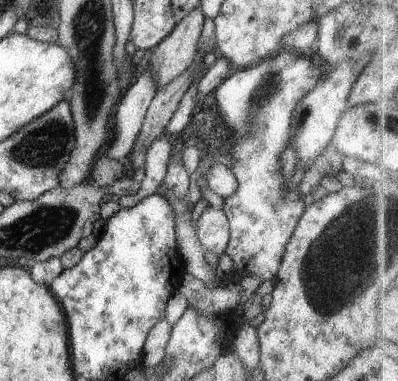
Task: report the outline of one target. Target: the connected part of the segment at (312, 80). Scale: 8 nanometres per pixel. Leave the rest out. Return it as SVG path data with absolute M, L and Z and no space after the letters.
M284 47L276 56L267 58L251 67L234 69L216 90L215 102L223 116L223 122L231 130L230 155L233 157L233 168L238 183L237 192L229 196L223 204L223 212L229 222L230 240L224 254L229 255L235 266L239 266L241 274L258 274L263 281L274 281L280 266L280 259L285 253L285 246L291 239L301 214L305 211L303 199L297 188L287 188L286 179L281 174L281 153L286 150L291 120L295 106L309 90L315 88L321 81L323 74L322 64L306 51Z

